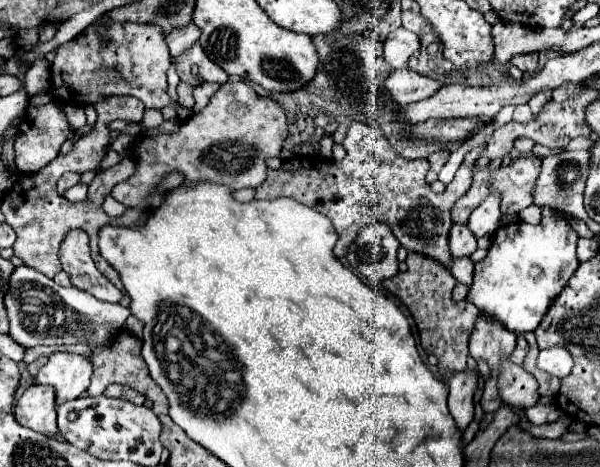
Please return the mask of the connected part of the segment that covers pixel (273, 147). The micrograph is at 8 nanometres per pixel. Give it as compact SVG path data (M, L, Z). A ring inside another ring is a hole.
M228 81L226 85L222 85L210 99L210 103L194 113L192 117L188 117L186 121L182 121L180 129L176 133L158 133L158 135L136 135L134 137L134 145L132 145L132 157L136 159L136 167L132 177L128 177L126 181L118 183L112 189L112 197L120 203L124 203L126 207L136 207L136 205L144 205L144 207L158 207L162 203L162 193L154 193L154 185L160 183L164 173L170 171L182 171L186 175L186 183L196 183L196 181L216 181L222 185L228 185L230 189L244 189L244 187L258 187L266 181L266 159L270 157L280 157L282 145L286 141L286 111L282 107L282 103L270 99L270 97L262 97L258 95L252 85L240 81Z

